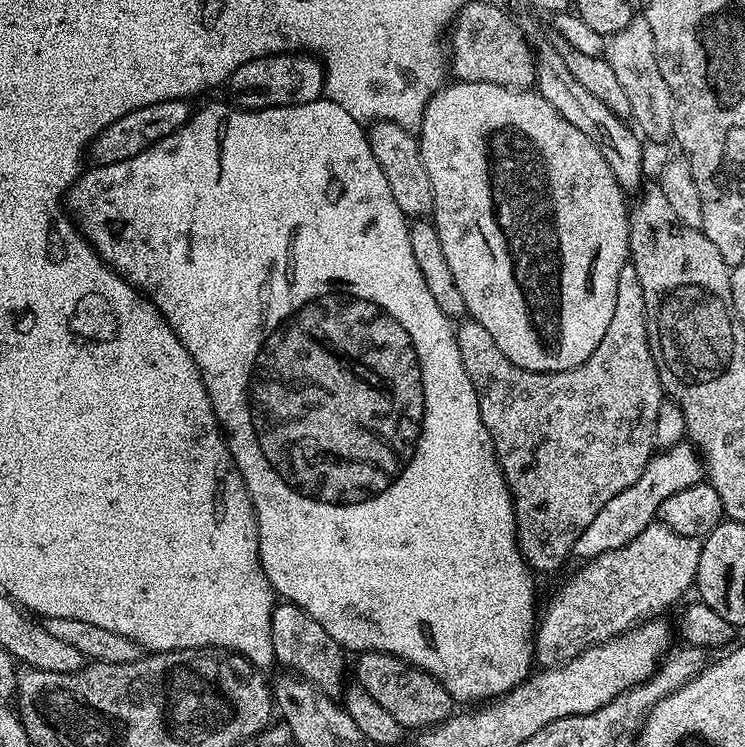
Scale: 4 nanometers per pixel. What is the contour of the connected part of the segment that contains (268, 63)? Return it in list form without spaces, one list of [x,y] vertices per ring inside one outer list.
[[[303,51],[277,52],[238,66],[226,82],[226,88],[232,91],[231,99],[245,110],[298,106],[324,96],[324,73],[325,65],[315,55]]]

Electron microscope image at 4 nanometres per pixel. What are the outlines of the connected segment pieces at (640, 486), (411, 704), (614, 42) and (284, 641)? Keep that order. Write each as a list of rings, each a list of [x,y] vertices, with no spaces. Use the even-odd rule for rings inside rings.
[[[691,443],[676,444],[661,454],[653,455],[646,470],[642,470],[642,478],[638,478],[634,486],[622,490],[622,494],[614,494],[614,498],[610,498],[610,502],[598,510],[594,522],[590,522],[578,542],[574,542],[572,556],[580,559],[580,562],[587,562],[634,542],[634,538],[638,538],[638,534],[642,534],[642,530],[657,519],[662,502],[666,502],[670,494],[678,494],[678,490],[686,490],[686,486],[694,486],[701,480],[702,460]]]
[[[362,652],[355,657],[355,683],[361,684],[391,716],[406,730],[423,730],[447,720],[454,712],[454,701],[446,686],[426,670],[406,662],[391,652]],[[453,707],[453,708],[452,708]]]
[[[643,14],[633,15],[630,26],[626,26],[626,30],[618,30],[618,34],[607,41],[606,59],[622,91],[628,95],[632,111],[630,120],[639,135],[645,141],[653,140],[656,144],[664,144],[667,140],[669,143],[673,139],[674,130],[674,98],[670,86],[666,86],[666,78],[662,78],[660,73],[654,34],[650,30],[650,22],[646,22]]]
[[[280,602],[273,607],[270,618],[270,638],[274,642],[274,654],[279,663],[289,664],[304,679],[312,681],[321,692],[336,694],[341,691],[340,678],[344,674],[345,649],[341,648],[306,610],[296,604]]]

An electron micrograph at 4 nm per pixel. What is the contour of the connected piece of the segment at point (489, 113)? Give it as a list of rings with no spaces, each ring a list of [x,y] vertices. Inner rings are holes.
[[[448,82],[434,93],[424,111],[424,117],[418,129],[420,141],[420,157],[422,166],[426,166],[426,174],[430,174],[430,186],[434,190],[434,202],[430,219],[438,230],[438,239],[442,241],[442,250],[446,253],[446,262],[454,273],[454,282],[458,282],[458,290],[462,290],[462,302],[467,315],[486,326],[490,338],[498,342],[498,350],[514,362],[514,366],[522,366],[535,372],[561,372],[574,366],[582,366],[594,350],[598,350],[598,342],[606,335],[610,326],[610,318],[614,318],[614,298],[618,298],[618,274],[622,274],[622,266],[629,263],[628,255],[628,214],[629,205],[624,205],[625,189],[610,174],[610,166],[606,158],[598,150],[598,146],[582,130],[570,126],[546,98],[542,98],[535,90],[523,88],[507,88],[490,82]]]

